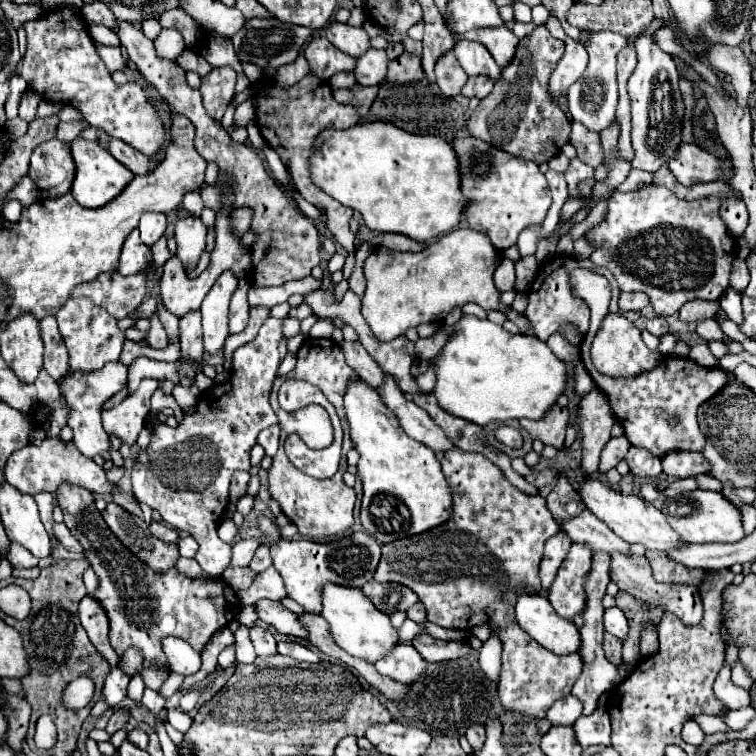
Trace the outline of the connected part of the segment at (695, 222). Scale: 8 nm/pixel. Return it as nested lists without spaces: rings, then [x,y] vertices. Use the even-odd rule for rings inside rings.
[[[654,185],[628,193],[616,191],[608,201],[604,221],[594,225],[586,233],[586,239],[594,243],[590,261],[598,267],[610,269],[610,273],[618,281],[620,291],[644,291],[650,297],[654,313],[662,317],[676,313],[684,303],[692,299],[720,299],[720,295],[728,287],[732,259],[736,257],[736,239],[728,235],[728,229],[720,219],[718,209],[718,197],[684,201],[668,189]],[[726,247],[732,247],[732,255],[726,251]]]

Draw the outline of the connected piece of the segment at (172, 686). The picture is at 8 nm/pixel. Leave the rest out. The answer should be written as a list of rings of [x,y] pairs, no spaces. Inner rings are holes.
[[[172,673],[170,677],[168,677],[168,681],[162,685],[162,689],[160,689],[160,693],[162,695],[166,695],[166,697],[170,697],[170,695],[174,695],[178,689],[180,689],[180,685],[182,685],[182,681],[184,681],[184,675],[180,675],[180,673]]]

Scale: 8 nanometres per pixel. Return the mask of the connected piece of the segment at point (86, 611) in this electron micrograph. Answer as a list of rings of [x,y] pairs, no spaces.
[[[84,597],[80,601],[80,621],[88,631],[88,637],[96,645],[98,652],[106,657],[112,667],[116,666],[118,656],[110,647],[110,621],[100,601],[96,601],[94,597]]]

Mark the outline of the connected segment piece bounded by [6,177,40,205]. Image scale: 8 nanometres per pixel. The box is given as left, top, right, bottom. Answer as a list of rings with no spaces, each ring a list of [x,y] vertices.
[[[24,177],[24,179],[16,185],[16,189],[12,189],[12,191],[6,195],[6,199],[18,199],[22,205],[32,205],[38,197],[40,197],[40,191],[38,191],[36,184],[32,183],[30,177]]]

